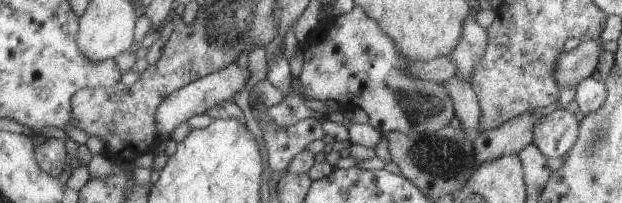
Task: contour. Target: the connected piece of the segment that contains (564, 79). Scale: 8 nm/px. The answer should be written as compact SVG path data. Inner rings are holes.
M600 39L582 41L576 48L560 54L554 75L561 90L574 88L592 75L598 68L599 56L604 50L602 43Z

